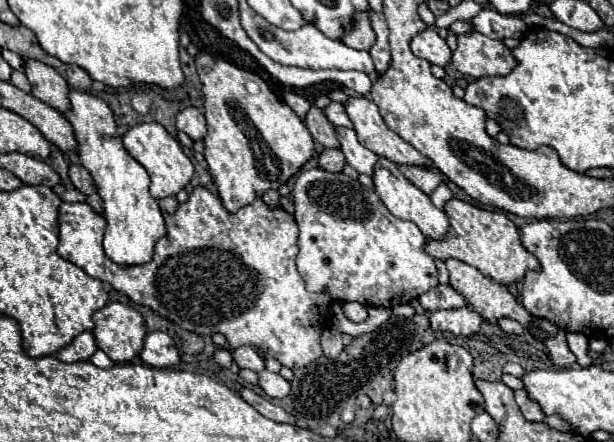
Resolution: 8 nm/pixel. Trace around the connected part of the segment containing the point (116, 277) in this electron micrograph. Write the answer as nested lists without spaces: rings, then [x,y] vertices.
[[[196,186],[188,200],[176,208],[174,214],[164,212],[166,236],[156,242],[154,258],[140,266],[120,266],[104,254],[102,238],[106,230],[106,218],[98,214],[90,204],[68,204],[62,202],[58,210],[60,244],[58,254],[72,264],[80,266],[92,278],[108,282],[114,290],[124,292],[132,302],[144,304],[162,318],[178,324],[182,330],[212,336],[216,332],[224,334],[230,348],[252,346],[262,358],[276,358],[286,368],[302,368],[324,356],[320,338],[322,332],[330,328],[330,304],[328,294],[308,292],[302,276],[296,270],[296,238],[298,228],[282,206],[268,206],[262,196],[252,204],[240,208],[238,212],[228,212],[222,200],[204,186]]]

